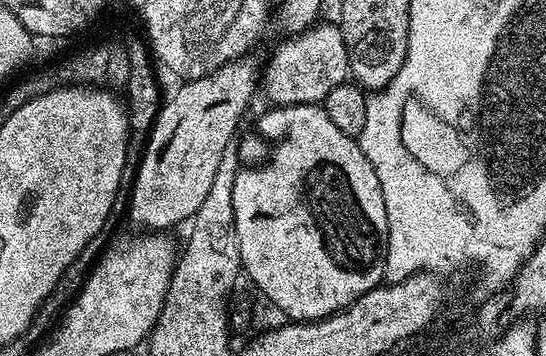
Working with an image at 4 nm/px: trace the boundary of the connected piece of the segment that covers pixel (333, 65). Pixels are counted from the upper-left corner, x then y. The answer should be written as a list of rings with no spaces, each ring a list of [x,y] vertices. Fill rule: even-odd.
[[[316,23],[315,27],[308,28],[298,33],[297,38],[291,38],[288,44],[279,48],[279,53],[272,58],[261,72],[261,88],[267,91],[270,103],[275,106],[285,104],[319,104],[333,90],[333,86],[344,83],[348,79],[347,51],[345,50],[345,38],[341,30],[334,23]]]

